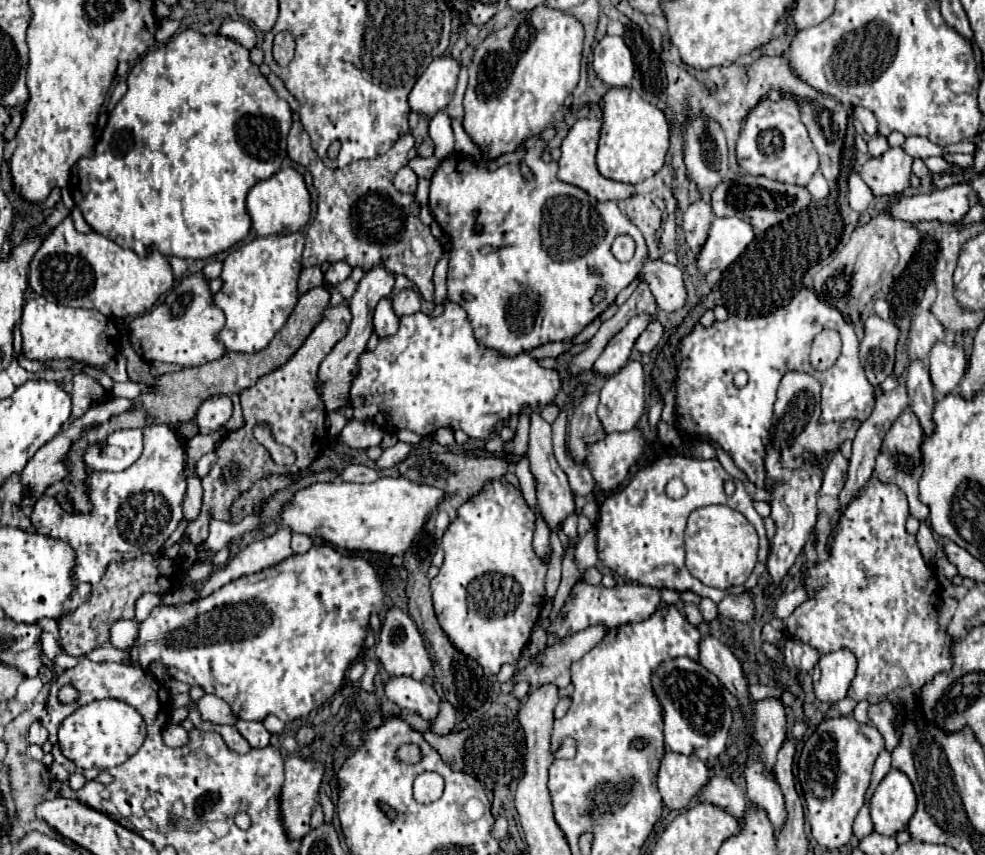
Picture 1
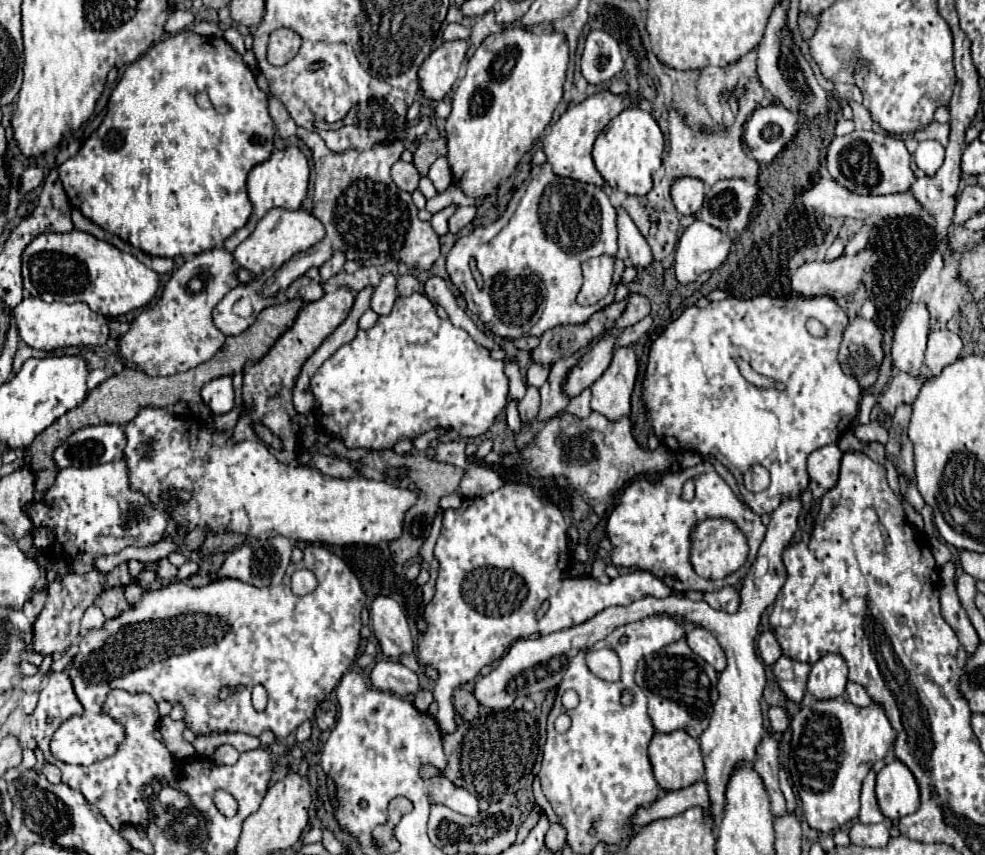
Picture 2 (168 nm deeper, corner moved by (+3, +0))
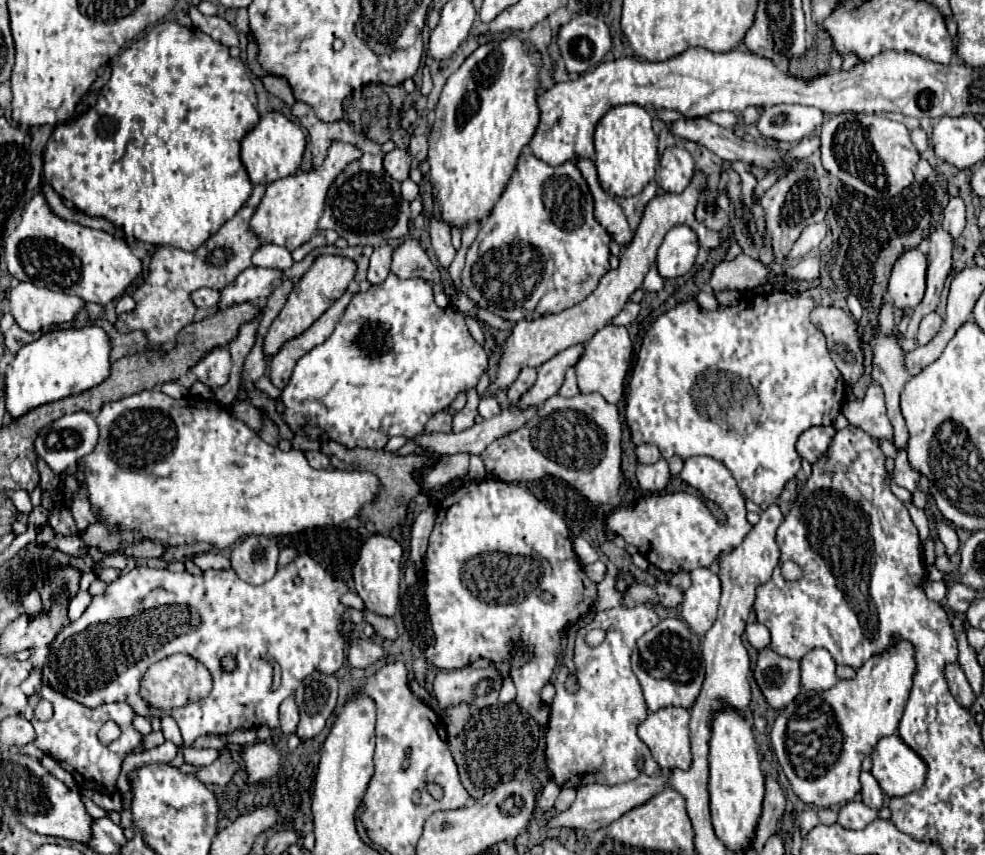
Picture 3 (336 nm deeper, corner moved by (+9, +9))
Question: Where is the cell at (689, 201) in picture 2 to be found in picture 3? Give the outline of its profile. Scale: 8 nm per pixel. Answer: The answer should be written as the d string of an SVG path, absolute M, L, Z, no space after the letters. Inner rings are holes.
M669 146L665 148L661 156L661 168L659 168L659 178L661 178L661 188L665 192L683 192L695 172L695 164L691 154L681 148L681 146Z

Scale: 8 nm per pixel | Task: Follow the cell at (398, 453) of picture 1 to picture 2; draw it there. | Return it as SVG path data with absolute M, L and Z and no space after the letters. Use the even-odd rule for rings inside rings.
M435 429L435 431L423 433L413 441L413 446L417 450L426 450L430 446L430 442L438 438L439 435L443 435L443 433L445 433L445 429Z

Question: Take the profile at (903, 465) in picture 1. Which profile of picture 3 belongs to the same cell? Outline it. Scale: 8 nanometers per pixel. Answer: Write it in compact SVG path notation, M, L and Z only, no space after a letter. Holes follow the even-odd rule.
M877 332L869 342L869 346L873 348L871 378L877 380L885 390L887 416L895 430L893 444L897 448L905 448L909 440L909 432L907 432L903 414L899 410L899 394L907 384L909 374L905 368L905 350L901 348L901 336L895 336L895 332L891 332L889 336Z

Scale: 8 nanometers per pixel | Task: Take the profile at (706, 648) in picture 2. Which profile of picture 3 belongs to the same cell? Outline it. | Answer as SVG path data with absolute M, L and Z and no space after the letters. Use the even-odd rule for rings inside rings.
M709 568L691 570L691 586L683 592L681 614L693 632L705 634L717 616L721 582Z

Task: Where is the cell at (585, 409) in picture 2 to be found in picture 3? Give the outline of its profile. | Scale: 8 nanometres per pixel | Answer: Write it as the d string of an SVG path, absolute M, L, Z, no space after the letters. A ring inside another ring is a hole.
M567 368L565 380L563 380L563 386L561 386L559 394L565 396L565 398L571 398L571 396L579 394L579 388L577 388L577 376L575 376L575 370L573 370L573 368Z

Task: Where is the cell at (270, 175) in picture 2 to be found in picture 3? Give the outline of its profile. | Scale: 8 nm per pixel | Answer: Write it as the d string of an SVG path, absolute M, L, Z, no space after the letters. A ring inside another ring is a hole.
M267 112L259 118L259 122L249 130L249 134L241 142L241 160L249 172L253 184L271 184L279 178L295 174L301 166L305 150L305 136L301 128L285 118L281 112Z

